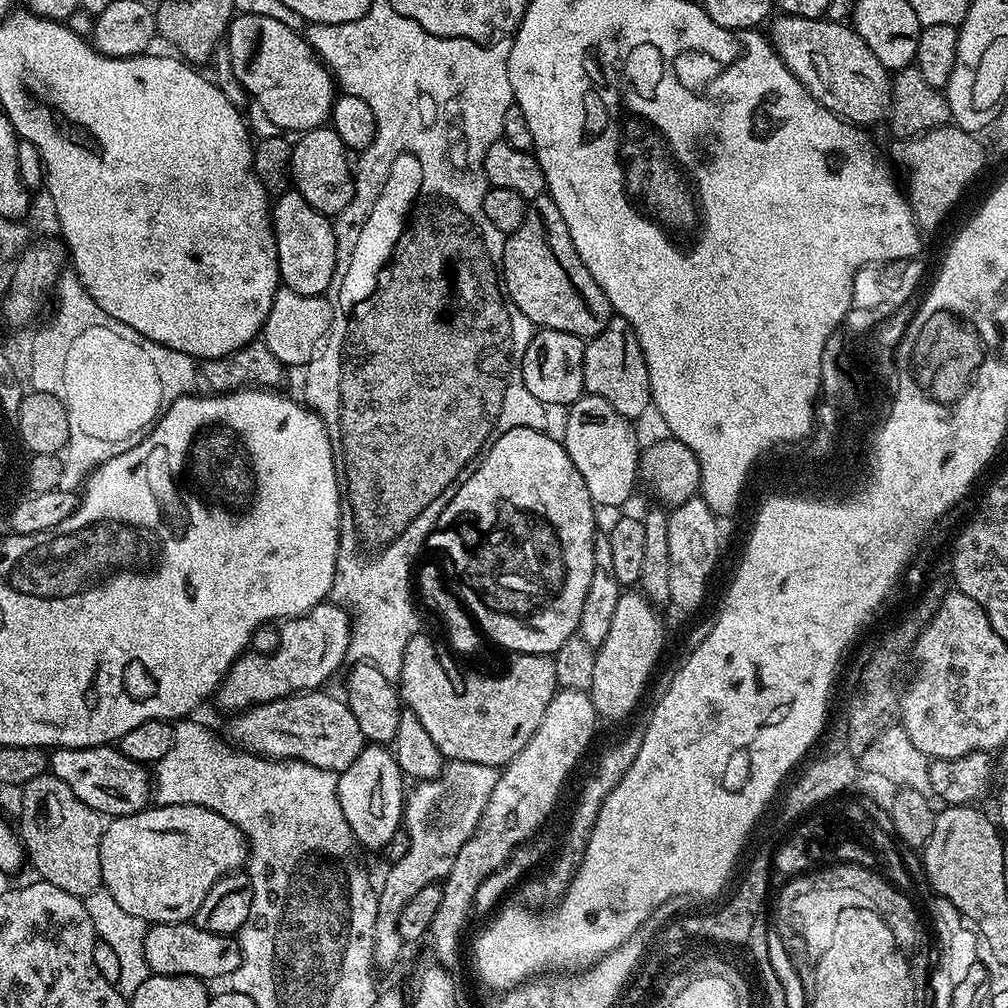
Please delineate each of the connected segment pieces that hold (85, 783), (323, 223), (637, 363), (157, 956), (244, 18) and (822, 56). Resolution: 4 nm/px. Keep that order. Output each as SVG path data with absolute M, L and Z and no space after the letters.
M119 747L58 748L50 756L51 775L62 778L86 806L105 818L129 816L149 807L154 796L154 780L145 765L122 754Z
M295 190L275 197L271 209L283 287L298 294L325 295L332 288L332 276L336 273L336 229L333 221L314 210L314 206L310 206L310 202Z
M613 315L612 321L604 332L591 337L584 346L584 390L589 396L606 398L618 414L627 420L639 421L644 411L649 411L652 402L650 378L646 370L646 360L642 358L642 350L638 346L638 338L630 335L626 318Z
M194 922L154 924L146 934L146 962L154 976L193 976L205 982L231 978L242 962L240 941L235 935L223 936L202 930Z
M237 14L228 24L227 44L228 60L232 63L237 82L252 95L255 104L262 106L264 116L274 122L277 130L303 134L329 123L338 85L328 65L317 56L299 31L275 18Z
M777 15L771 21L773 48L794 78L798 78L805 90L835 116L857 126L869 126L879 120L881 123L892 107L892 76L889 69L874 58L874 50L862 42L855 28L847 23L835 24L828 19Z

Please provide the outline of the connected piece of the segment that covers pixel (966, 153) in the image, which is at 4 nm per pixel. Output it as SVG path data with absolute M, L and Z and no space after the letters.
M955 126L931 128L921 136L897 139L890 160L908 179L906 199L921 229L936 228L948 216L948 211L960 200L968 183L984 168L984 148L971 131Z

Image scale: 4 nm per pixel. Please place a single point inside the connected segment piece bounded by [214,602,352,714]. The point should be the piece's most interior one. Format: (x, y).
(312, 646)

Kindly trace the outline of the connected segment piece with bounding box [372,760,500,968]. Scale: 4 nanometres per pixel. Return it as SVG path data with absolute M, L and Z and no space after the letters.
M448 760L444 771L433 780L421 780L416 788L407 793L404 801L404 819L402 832L408 837L408 849L400 860L395 861L392 869L384 876L384 885L379 885L376 905L378 914L374 922L374 946L372 947L372 959L377 965L388 968L400 956L402 941L398 934L398 914L402 914L402 906L422 890L422 886L430 886L441 878L450 874L454 866L454 858L458 858L458 850L466 846L468 839L474 834L474 830L482 818L482 810L486 810L486 802L490 802L490 790L498 782L500 772L490 766L482 766L478 762L462 762L461 760Z

